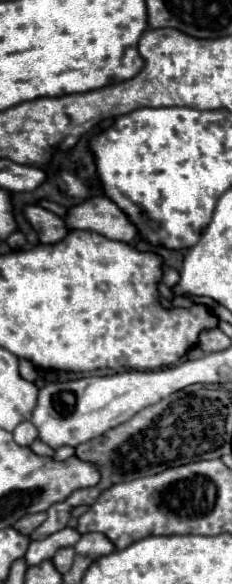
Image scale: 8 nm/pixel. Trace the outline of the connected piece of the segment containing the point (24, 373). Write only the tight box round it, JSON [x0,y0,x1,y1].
[19,359,38,381]

